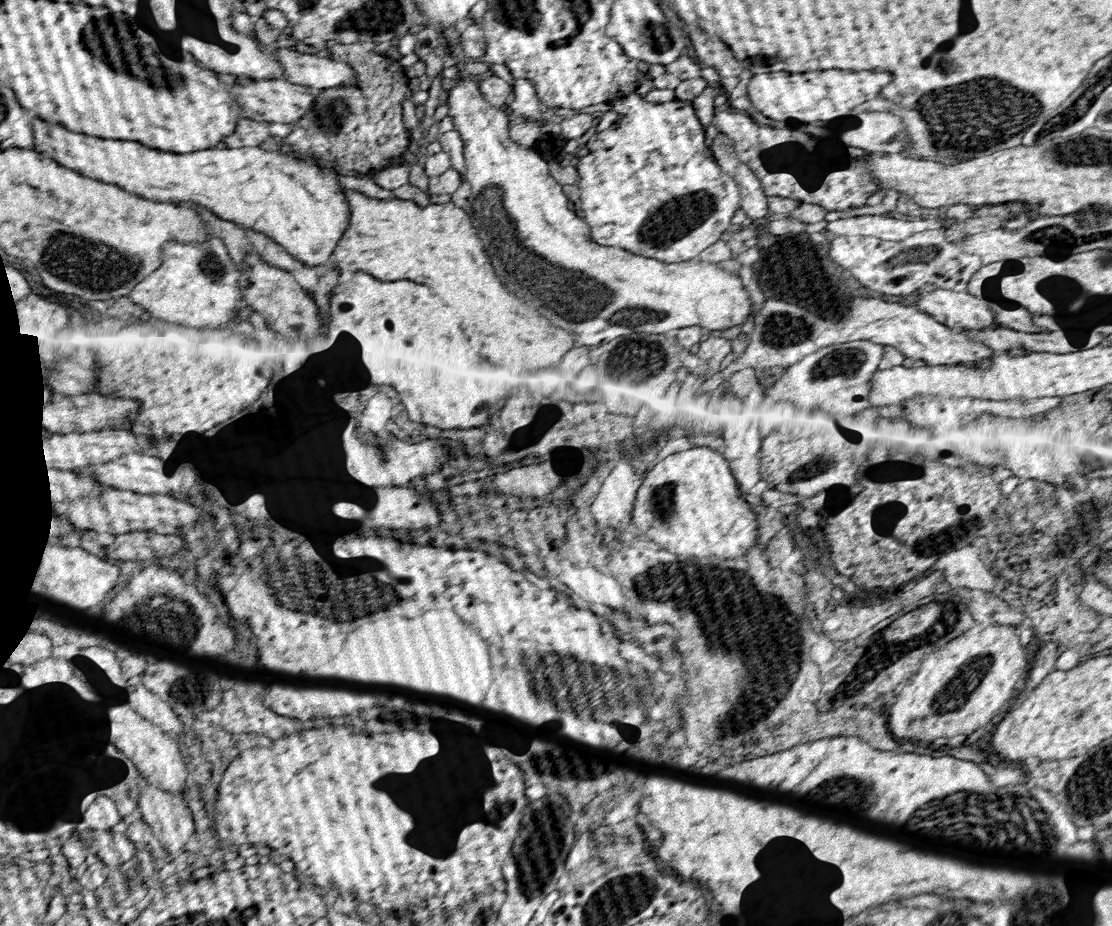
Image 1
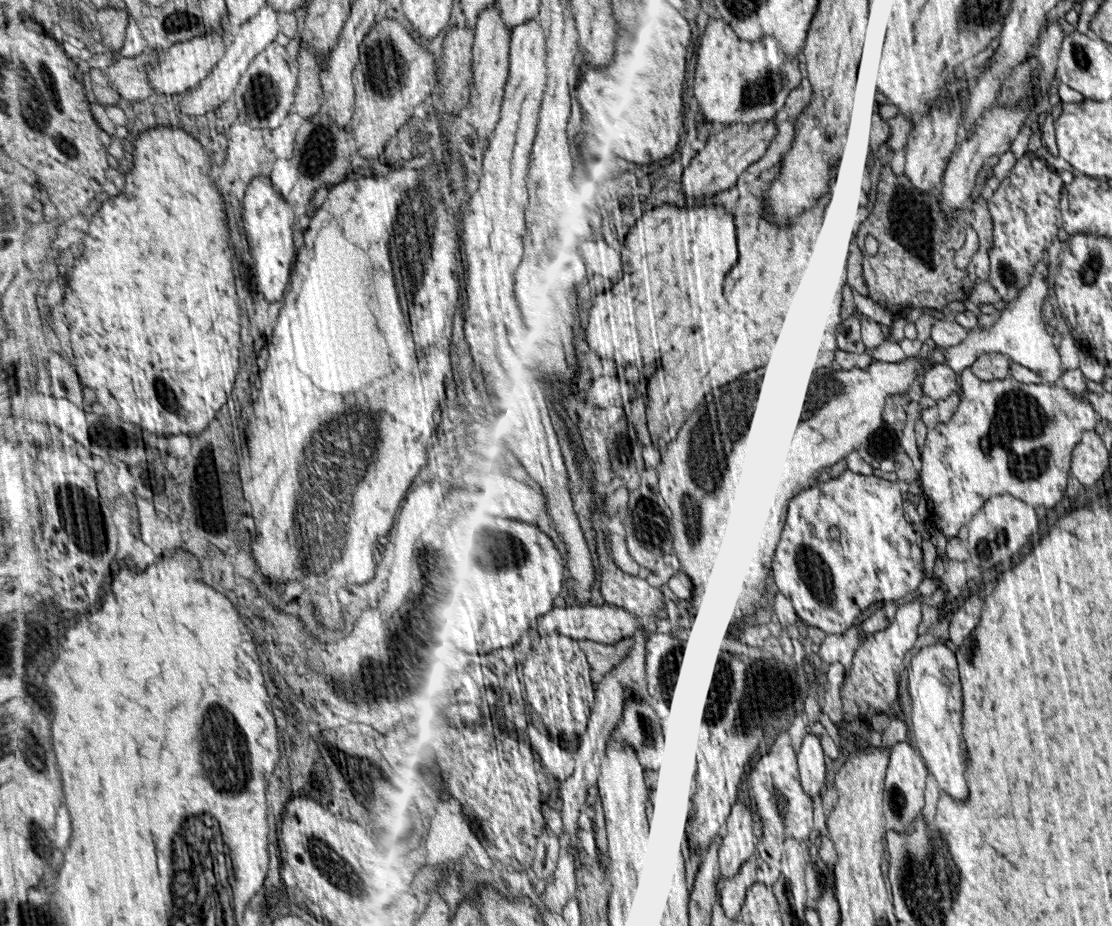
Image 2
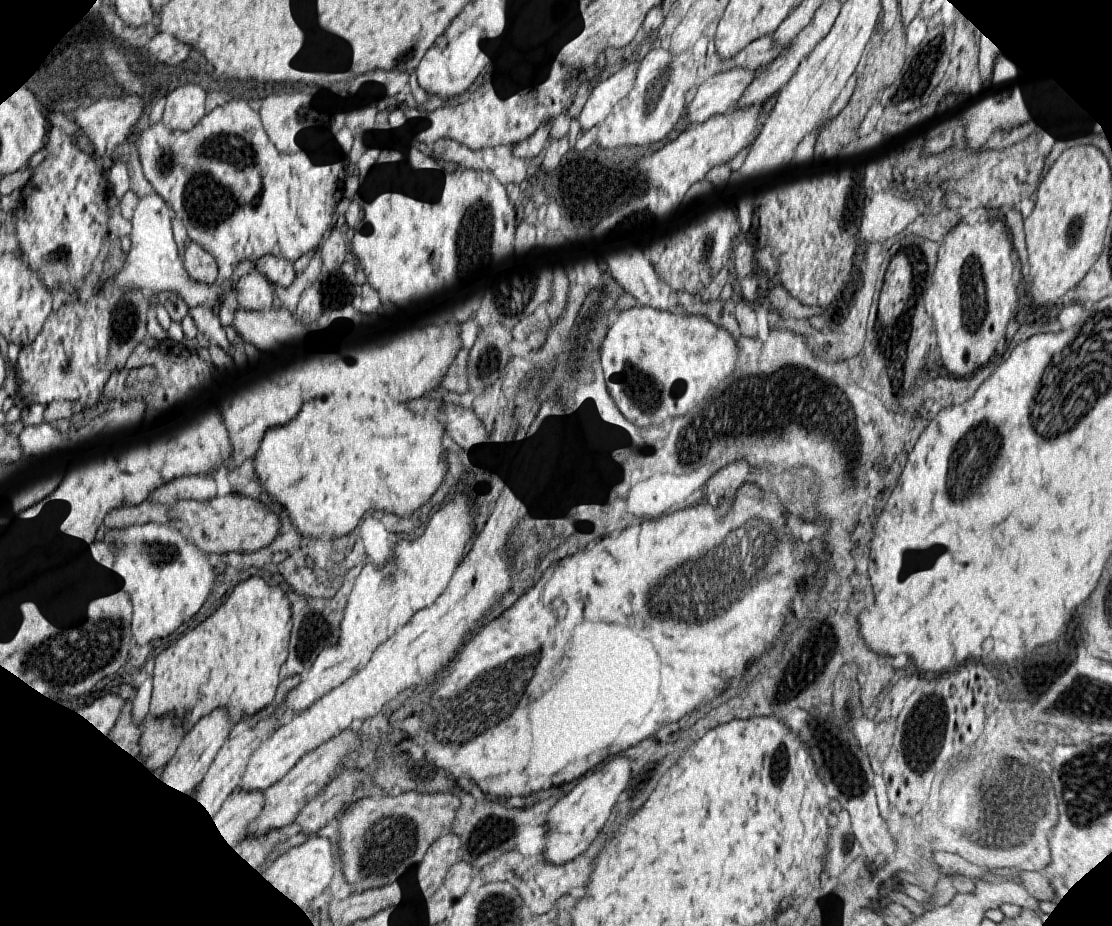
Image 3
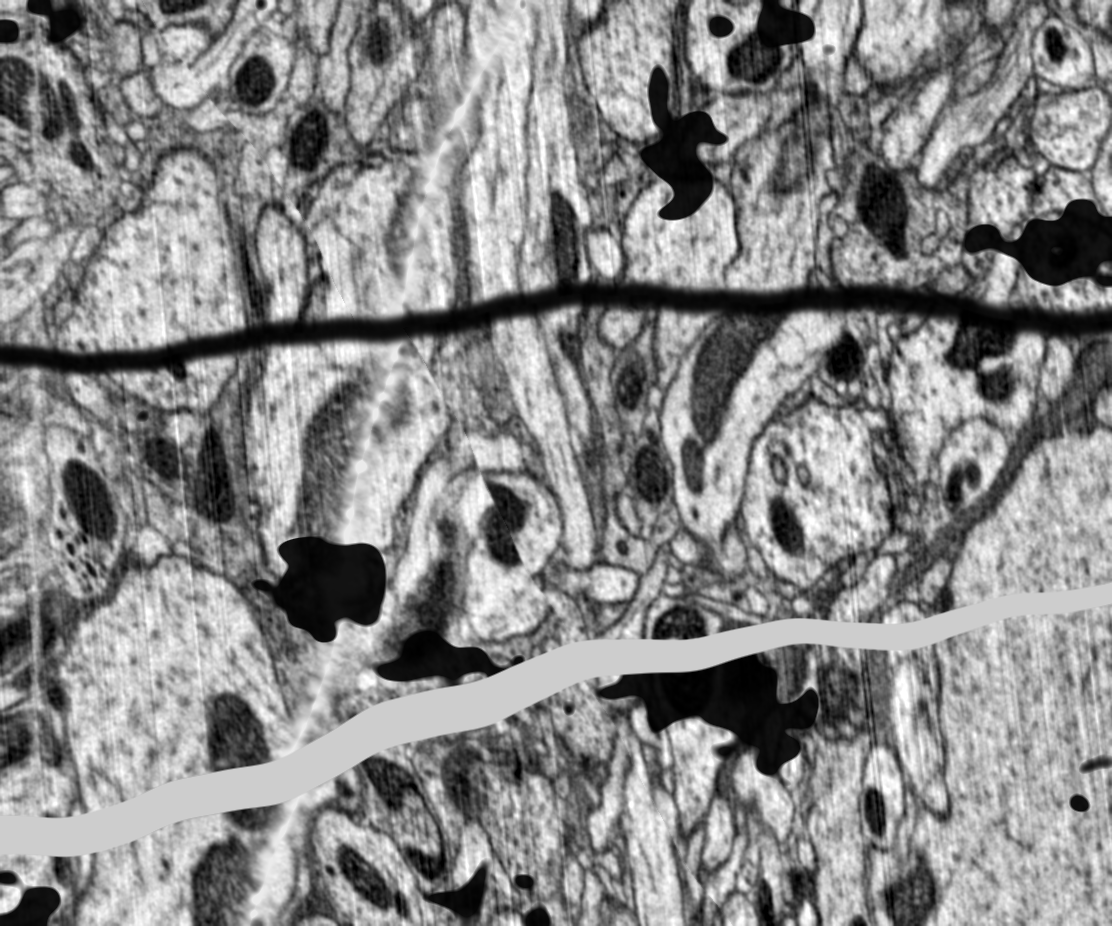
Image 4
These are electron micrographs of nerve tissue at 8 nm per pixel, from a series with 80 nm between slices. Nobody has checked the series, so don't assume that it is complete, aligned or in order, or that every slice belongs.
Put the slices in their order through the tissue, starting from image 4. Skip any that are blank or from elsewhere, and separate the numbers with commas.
4, 2, 3, 1

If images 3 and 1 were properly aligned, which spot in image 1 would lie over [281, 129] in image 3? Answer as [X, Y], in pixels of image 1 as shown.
[616, 24]

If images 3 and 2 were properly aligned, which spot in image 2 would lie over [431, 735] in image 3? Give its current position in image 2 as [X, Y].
[435, 180]

